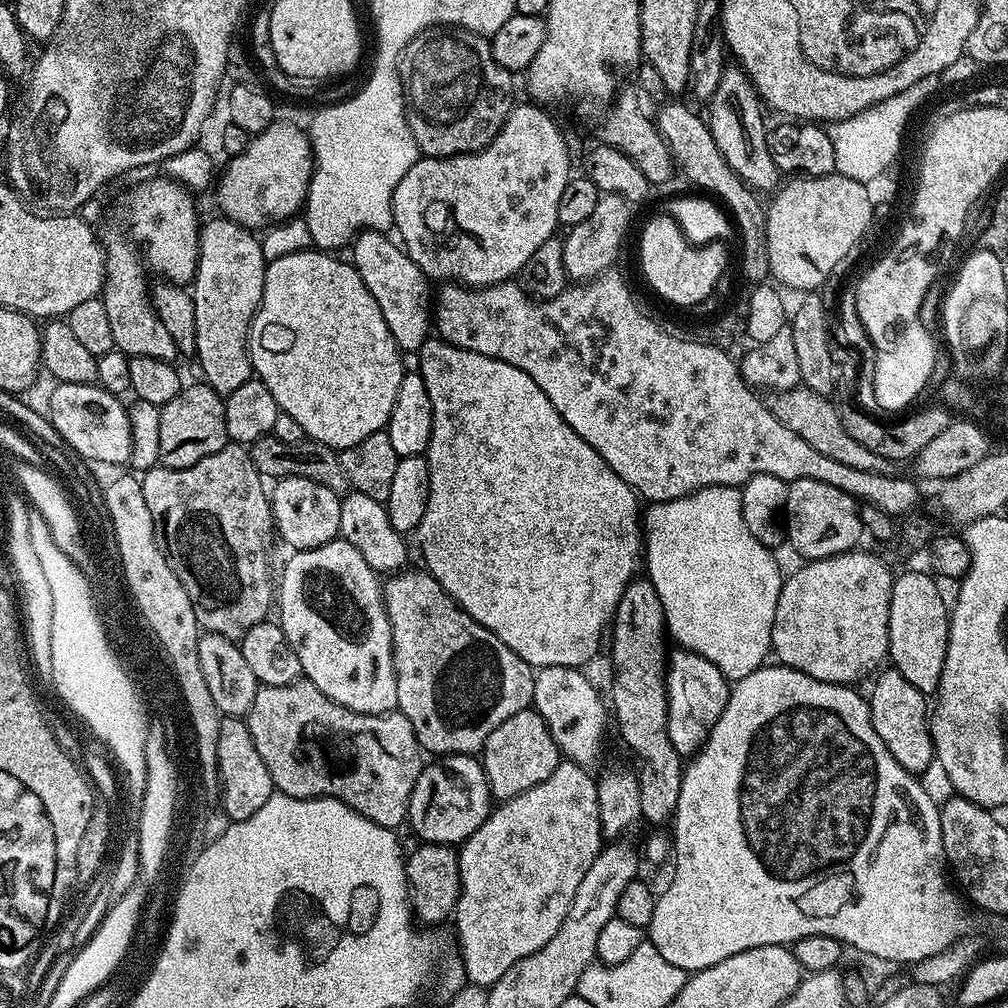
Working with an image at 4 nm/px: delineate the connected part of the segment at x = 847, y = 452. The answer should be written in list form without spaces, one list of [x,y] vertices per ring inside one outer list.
[[[797,386],[785,392],[775,393],[771,399],[770,407],[774,418],[778,418],[778,422],[782,422],[782,426],[790,426],[790,430],[794,430],[794,434],[798,434],[798,438],[802,438],[809,446],[814,446],[814,450],[826,454],[826,458],[835,458],[836,461],[842,462],[854,470],[885,471],[886,462],[882,457],[866,450],[866,446],[862,446],[862,442],[854,442],[854,438],[850,438],[850,434],[846,434],[840,421],[840,408],[832,405],[833,401],[829,397],[809,388]]]

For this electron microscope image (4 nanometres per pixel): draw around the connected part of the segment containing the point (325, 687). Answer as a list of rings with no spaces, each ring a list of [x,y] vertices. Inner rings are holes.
[[[339,538],[326,542],[317,548],[306,550],[305,552],[293,551],[291,555],[292,557],[284,564],[284,573],[281,576],[279,573],[278,576],[278,608],[280,604],[278,623],[280,629],[286,634],[290,646],[294,646],[294,654],[298,654],[301,673],[303,673],[311,684],[318,686],[318,690],[322,690],[322,694],[326,694],[326,698],[338,702],[338,706],[342,706],[343,708],[349,708],[355,712],[370,714],[371,716],[397,711],[398,682],[394,674],[392,631],[390,630],[390,618],[386,614],[386,606],[384,605],[384,589],[382,587],[381,577],[368,565],[366,558],[362,558],[362,554],[358,554],[358,550],[354,550],[354,546],[350,546],[350,542]]]

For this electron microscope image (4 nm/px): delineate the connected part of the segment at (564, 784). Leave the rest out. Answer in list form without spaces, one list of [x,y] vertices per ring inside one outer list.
[[[561,759],[554,774],[550,774],[546,782],[538,782],[538,786],[530,786],[530,790],[522,790],[522,794],[497,803],[488,813],[486,822],[482,822],[482,826],[478,826],[478,830],[474,830],[474,834],[470,834],[470,838],[459,845],[460,897],[456,903],[454,921],[456,920],[456,936],[460,939],[458,955],[464,962],[464,974],[469,985],[477,984],[481,990],[491,988],[494,982],[502,978],[502,974],[506,974],[506,970],[510,970],[510,966],[542,950],[542,946],[546,946],[546,942],[550,942],[550,938],[558,934],[558,926],[562,926],[562,918],[566,918],[570,910],[570,902],[574,902],[574,894],[578,894],[578,885],[582,882],[582,877],[586,875],[586,870],[590,870],[590,866],[594,866],[594,858],[598,858],[602,847],[600,823],[598,822],[597,777],[592,775],[589,769],[578,766],[572,760]]]

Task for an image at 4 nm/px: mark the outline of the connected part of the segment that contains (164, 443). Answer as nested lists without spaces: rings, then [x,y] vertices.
[[[203,382],[181,387],[170,402],[162,405],[158,424],[158,450],[160,464],[166,468],[185,468],[194,466],[210,454],[218,454],[229,444],[226,434],[225,397]]]

